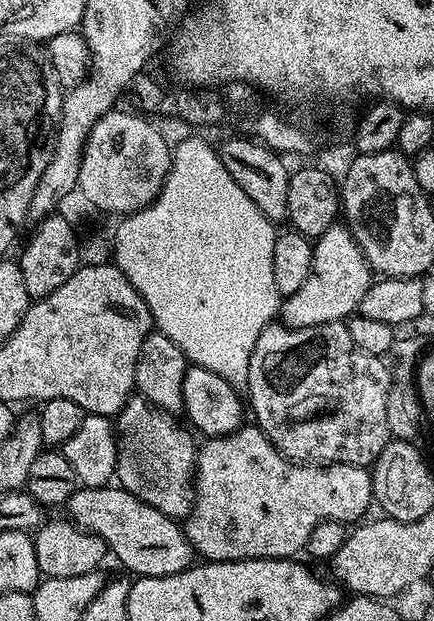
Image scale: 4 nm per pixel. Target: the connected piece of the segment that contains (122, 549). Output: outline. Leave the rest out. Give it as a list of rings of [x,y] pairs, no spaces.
[[[80,487],[70,496],[68,502],[69,520],[77,523],[85,532],[101,537],[107,550],[126,569],[131,569],[138,577],[167,577],[189,569],[195,564],[196,554],[186,538],[185,528],[175,518],[164,515],[164,511],[156,511],[148,503],[136,499],[128,490],[121,487],[103,487],[88,489]]]

